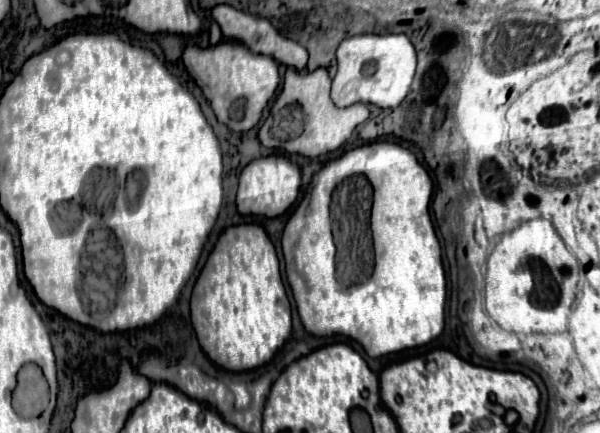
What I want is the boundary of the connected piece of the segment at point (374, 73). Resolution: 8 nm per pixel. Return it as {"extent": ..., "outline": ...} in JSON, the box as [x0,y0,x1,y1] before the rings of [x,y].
{"extent":[331,34,415,108],"outline":[[[361,34],[361,36],[353,36],[347,38],[339,44],[337,48],[337,74],[333,78],[333,88],[331,88],[331,98],[339,108],[347,108],[353,106],[357,102],[361,104],[375,104],[379,108],[397,108],[403,98],[409,92],[413,74],[415,74],[415,48],[409,42],[409,38],[405,34]]]}

